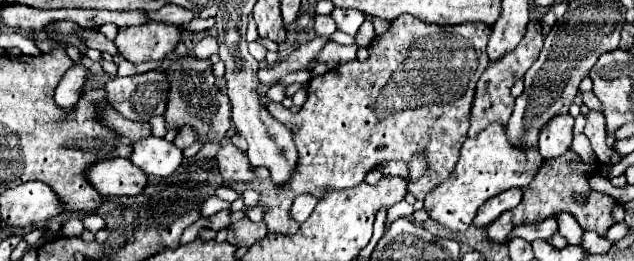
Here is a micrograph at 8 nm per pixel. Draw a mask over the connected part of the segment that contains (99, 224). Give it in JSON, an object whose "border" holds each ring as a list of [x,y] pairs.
{"border":[[[88,215],[83,219],[84,220],[82,220],[82,222],[84,228],[92,233],[96,233],[97,231],[105,227],[105,221],[98,215]]]}

